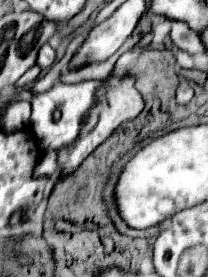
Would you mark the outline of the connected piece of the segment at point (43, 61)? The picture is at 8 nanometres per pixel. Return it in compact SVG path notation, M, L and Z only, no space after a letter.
M45 44L45 46L39 50L37 64L41 66L41 70L47 70L47 68L53 66L53 62L55 62L55 50L53 50L49 44Z

